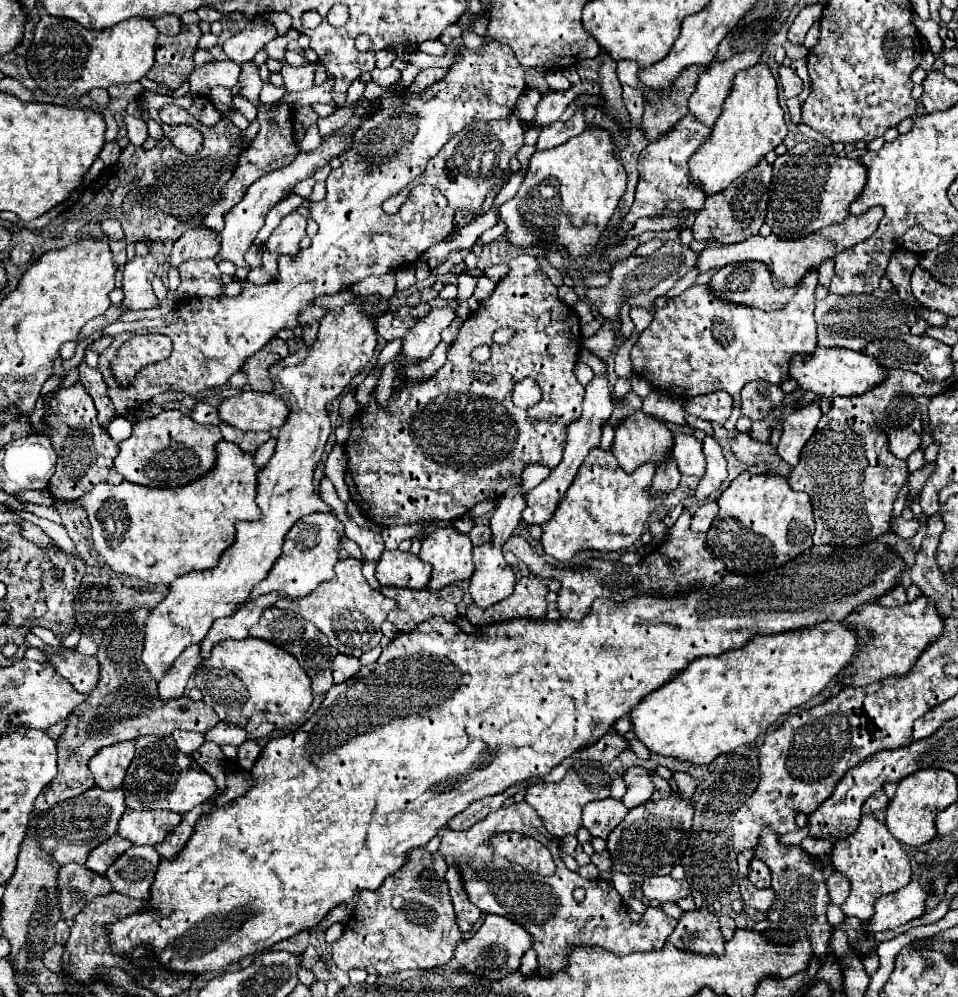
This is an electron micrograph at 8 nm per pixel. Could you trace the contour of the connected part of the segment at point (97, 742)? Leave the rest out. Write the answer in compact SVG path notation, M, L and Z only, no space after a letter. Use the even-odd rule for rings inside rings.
M139 607L123 615L119 623L113 623L105 629L105 637L99 643L97 661L99 661L99 683L87 695L87 699L69 715L67 729L57 741L59 749L59 773L57 777L39 793L31 819L53 807L59 801L77 797L93 787L93 775L87 769L87 761L103 747L133 741L141 735L171 735L175 729L199 731L205 733L219 723L219 717L203 701L193 701L189 697L179 697L177 701L157 701L157 685L149 681L145 665L141 665L145 621L151 609Z

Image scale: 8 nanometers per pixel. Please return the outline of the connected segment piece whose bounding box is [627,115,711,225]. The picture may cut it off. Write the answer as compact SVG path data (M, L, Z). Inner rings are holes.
M685 115L681 121L675 123L671 131L661 135L659 139L651 141L643 151L641 151L641 161L639 161L639 183L637 183L637 193L635 201L627 213L627 223L635 223L641 217L655 217L659 213L669 213L669 211L681 211L681 209L691 209L697 211L705 203L705 193L701 193L701 187L695 187L689 179L689 159L697 153L697 149L705 143L707 135L711 135L711 129L697 123L693 115Z

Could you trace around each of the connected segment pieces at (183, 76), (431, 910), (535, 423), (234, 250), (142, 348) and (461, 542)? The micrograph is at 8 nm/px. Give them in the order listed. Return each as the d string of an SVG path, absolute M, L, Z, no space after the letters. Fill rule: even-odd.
M183 25L181 31L173 37L159 35L155 49L155 65L147 73L151 81L165 83L169 89L177 89L183 81L189 79L193 71L193 53L201 37L199 25Z
M423 847L413 849L405 865L397 869L393 875L389 875L379 889L359 893L359 901L353 909L351 921L347 923L347 931L341 935L339 941L331 945L333 963L343 971L375 967L377 975L389 977L403 969L433 969L451 961L457 943L463 939L463 933L457 925L457 915L449 897L445 873L447 863L439 851L429 853Z
M519 255L509 261L509 273L495 287L491 297L479 301L477 311L463 321L459 337L451 343L447 363L425 381L403 379L401 391L393 391L387 405L379 405L375 391L371 391L367 407L361 407L351 421L351 433L345 441L347 471L345 483L349 487L351 501L359 505L363 515L377 525L409 525L429 523L439 519L457 519L469 513L477 503L485 499L497 499L515 481L521 481L521 471L529 463L541 463L557 467L563 459L567 425L581 415L581 403L585 387L575 377L575 365L581 351L581 323L577 313L557 297L557 287L541 271L539 263L531 255ZM497 329L511 329L513 339L497 345L491 341ZM487 343L491 347L491 359L487 363L475 363L471 351ZM477 373L489 373L495 377L491 385L477 381ZM531 377L543 391L543 399L529 407L519 409L511 395L517 381Z
M351 133L349 135L337 135L337 137L329 137L325 141L325 145L321 145L319 149L311 151L311 153L299 153L293 163L289 163L287 167L281 167L281 169L275 169L273 173L267 173L265 177L261 177L259 181L255 181L253 185L249 185L247 193L243 195L243 199L225 215L225 227L221 231L221 249L219 253L215 255L215 261L233 261L237 267L245 267L245 251L249 249L249 245L253 243L253 239L257 237L259 229L263 227L265 223L265 215L271 207L275 207L281 199L285 199L293 185L297 181L303 181L307 177L311 177L317 169L321 169L323 165L329 163L331 157L337 157L341 151L345 151L349 147L349 141L351 141Z
M141 335L127 341L113 361L113 375L121 385L127 385L135 373L159 359L171 355L171 339L165 335Z
M439 527L435 533L431 533L419 551L419 559L433 565L431 581L427 587L441 589L445 585L469 579L475 569L471 549L471 539L459 533L455 527Z

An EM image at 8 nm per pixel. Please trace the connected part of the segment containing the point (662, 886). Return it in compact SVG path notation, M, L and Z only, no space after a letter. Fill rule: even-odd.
M671 875L645 877L641 889L643 889L645 899L649 899L649 901L661 901L661 903L669 903L669 901L677 903L679 899L689 897L693 893L691 885L685 879L675 881Z

